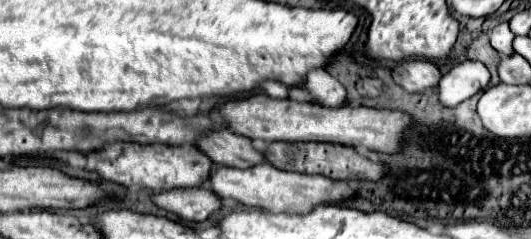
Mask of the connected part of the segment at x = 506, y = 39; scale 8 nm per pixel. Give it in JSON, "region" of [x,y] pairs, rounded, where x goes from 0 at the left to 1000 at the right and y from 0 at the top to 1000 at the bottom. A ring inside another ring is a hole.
{"region":[[[955,92],[932,109],[932,117],[921,134],[921,151],[925,151],[925,192],[928,192],[936,218],[955,226],[955,234],[970,226],[970,209],[966,209],[966,159],[970,159],[970,142],[959,126],[959,100],[955,100]]]}

